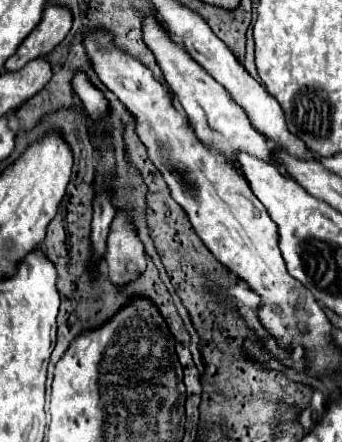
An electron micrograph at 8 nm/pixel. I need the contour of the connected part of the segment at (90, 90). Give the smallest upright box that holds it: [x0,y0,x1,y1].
[72,73,108,119]

